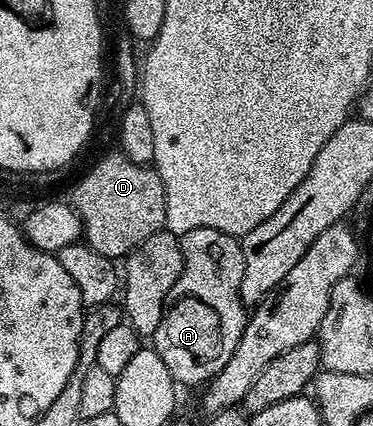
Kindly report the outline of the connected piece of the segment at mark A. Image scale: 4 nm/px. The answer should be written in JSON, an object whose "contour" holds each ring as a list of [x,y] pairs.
{"contour":[[[194,228],[182,233],[183,269],[174,286],[183,297],[164,311],[153,337],[155,353],[180,385],[206,385],[229,362],[241,342],[249,315],[239,291],[245,270],[243,246],[220,230]]]}

